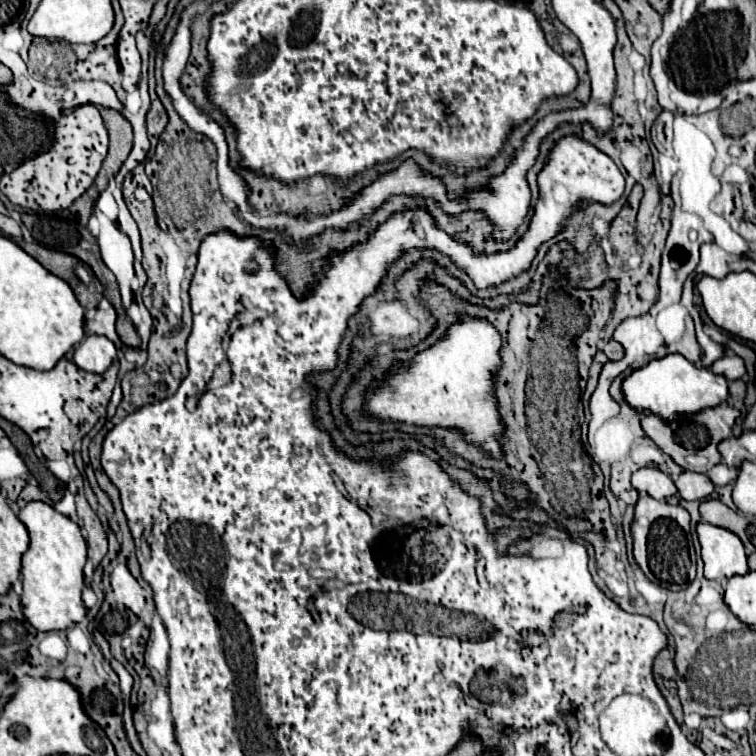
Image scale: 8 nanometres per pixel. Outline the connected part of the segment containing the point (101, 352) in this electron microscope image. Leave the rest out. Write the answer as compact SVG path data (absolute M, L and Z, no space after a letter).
M93 334L87 336L83 342L79 342L79 346L73 352L73 362L81 370L103 374L115 360L115 356L117 356L115 344L109 338Z

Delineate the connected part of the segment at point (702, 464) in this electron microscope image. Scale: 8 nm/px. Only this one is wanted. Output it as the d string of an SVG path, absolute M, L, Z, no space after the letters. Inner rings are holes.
M727 402L707 408L697 416L677 420L673 424L665 424L661 418L653 414L645 414L641 418L641 426L647 432L647 436L665 452L673 458L675 464L679 464L683 470L693 470L693 472L709 472L715 464L721 462L721 454L717 452L717 444L725 438L731 438L731 428L735 424L735 418L739 416L739 410L731 408ZM699 458L699 460L697 460Z

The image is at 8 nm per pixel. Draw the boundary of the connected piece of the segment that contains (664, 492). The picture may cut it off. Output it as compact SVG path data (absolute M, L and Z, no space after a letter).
M641 468L633 474L631 484L639 492L647 492L655 500L665 500L677 492L673 480L657 468Z

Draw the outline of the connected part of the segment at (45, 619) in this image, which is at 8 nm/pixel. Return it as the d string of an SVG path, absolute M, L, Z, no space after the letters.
M29 502L25 508L21 508L19 520L25 524L31 538L29 550L23 554L21 562L21 604L25 618L39 632L65 630L71 624L79 624L87 612L81 600L87 546L79 526L45 502Z

